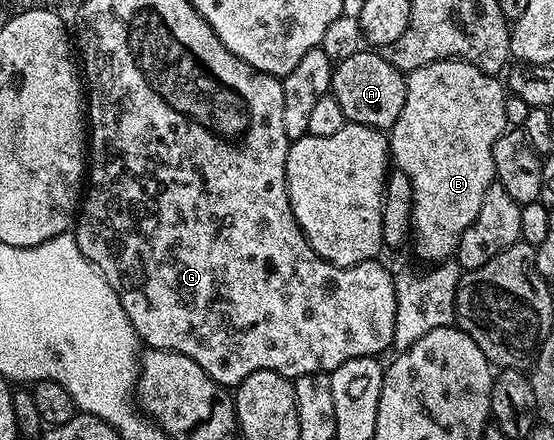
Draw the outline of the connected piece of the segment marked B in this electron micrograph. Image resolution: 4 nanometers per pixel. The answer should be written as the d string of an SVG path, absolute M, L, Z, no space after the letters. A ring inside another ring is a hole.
M459 59L435 61L407 74L406 103L402 103L402 115L390 130L390 157L395 168L410 179L416 253L428 263L444 262L455 254L462 235L478 215L478 207L482 207L486 191L496 181L494 143L509 128L504 106L506 89L496 80L479 64Z

